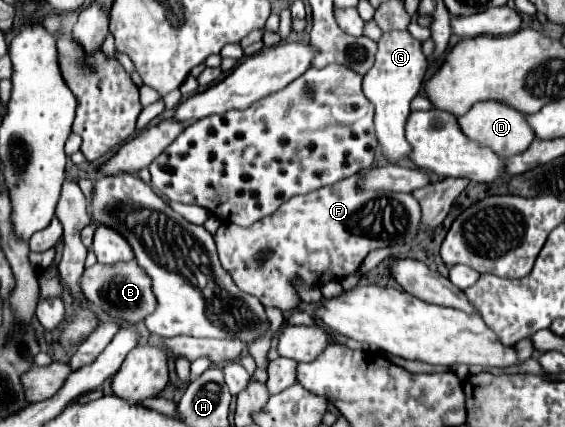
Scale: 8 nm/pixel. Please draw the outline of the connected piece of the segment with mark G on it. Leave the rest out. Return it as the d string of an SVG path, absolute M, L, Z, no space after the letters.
M409 31L401 33L383 33L379 39L379 51L375 65L363 77L363 93L375 105L375 135L381 145L381 153L387 163L397 165L403 159L409 159L411 145L405 139L405 123L411 115L411 101L419 93L425 73L427 73L427 59L421 51L421 41L413 39Z

